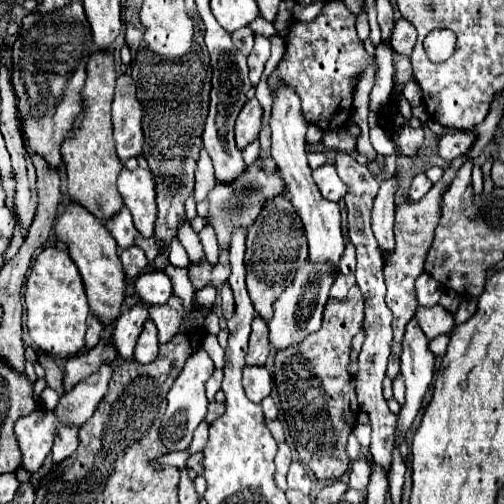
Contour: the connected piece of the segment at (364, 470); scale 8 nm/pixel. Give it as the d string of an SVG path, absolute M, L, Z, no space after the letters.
M363 458L353 461L349 476L349 486L354 486L355 489L363 491L368 485L370 472L371 470Z

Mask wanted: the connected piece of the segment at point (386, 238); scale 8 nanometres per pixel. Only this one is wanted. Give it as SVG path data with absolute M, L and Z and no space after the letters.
M391 176L389 180L380 182L379 194L375 198L373 204L373 214L371 214L371 224L373 224L373 232L375 238L383 250L383 254L387 250L395 248L395 238L393 238L393 212L395 212L395 192L399 188L397 176Z

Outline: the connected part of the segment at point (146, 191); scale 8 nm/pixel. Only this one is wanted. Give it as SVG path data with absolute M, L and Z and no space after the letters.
M123 168L117 178L119 194L123 196L125 206L133 214L135 228L145 236L153 236L153 224L157 218L157 206L155 206L155 180L153 174L145 168L127 170Z

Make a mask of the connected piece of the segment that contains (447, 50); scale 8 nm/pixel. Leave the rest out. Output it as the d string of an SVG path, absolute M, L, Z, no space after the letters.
M449 29L434 30L424 40L424 49L431 62L443 62L453 54L456 36Z

